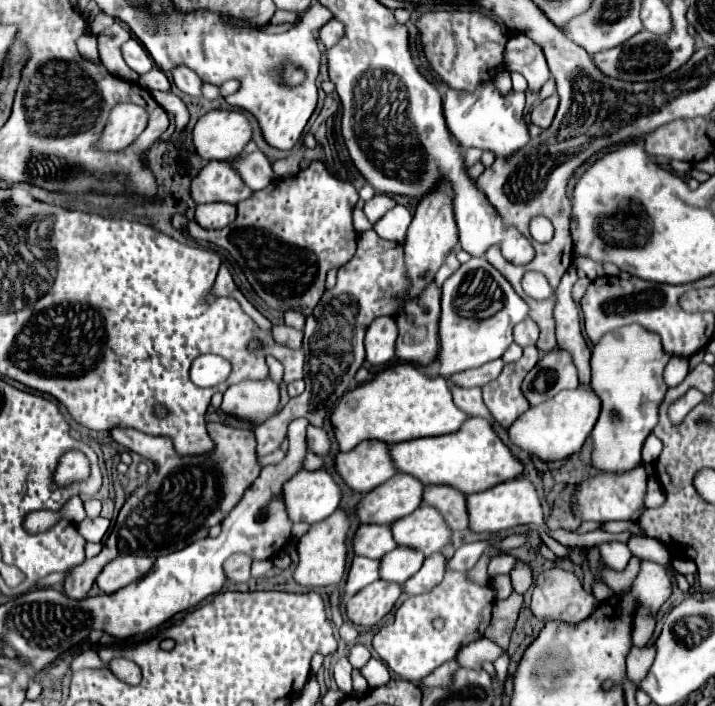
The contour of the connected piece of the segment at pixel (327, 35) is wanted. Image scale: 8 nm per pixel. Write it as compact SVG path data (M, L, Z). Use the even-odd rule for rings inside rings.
M334 18L320 28L320 40L322 40L322 44L324 44L326 48L332 48L332 46L340 40L340 36L344 36L344 28L342 28L342 24L340 24L338 20L334 20Z

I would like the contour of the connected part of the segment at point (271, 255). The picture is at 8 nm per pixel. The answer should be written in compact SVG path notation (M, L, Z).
M312 162L308 168L300 170L294 178L274 180L268 188L254 192L248 200L238 204L236 220L222 230L204 230L196 222L190 222L186 216L176 214L172 218L172 226L178 230L188 230L188 234L196 240L212 242L220 248L226 248L234 260L238 260L240 268L250 278L256 294L274 310L300 310L312 312L324 294L324 280L330 268L344 266L356 252L356 230L352 226L352 208L358 202L358 192L352 184L334 178L322 162Z

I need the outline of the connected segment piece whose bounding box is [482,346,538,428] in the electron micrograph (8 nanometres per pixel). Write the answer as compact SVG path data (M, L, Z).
M536 346L524 350L532 350L532 354L524 354L514 364L506 364L500 376L482 388L484 404L502 428L508 428L520 414L530 408L520 392L520 380L524 380L528 370L538 362L538 350Z

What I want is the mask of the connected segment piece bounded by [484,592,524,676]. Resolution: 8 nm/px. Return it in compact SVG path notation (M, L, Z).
M512 592L506 600L502 600L502 604L494 602L494 608L492 608L494 616L492 616L492 622L486 628L484 636L502 648L502 656L494 660L494 668L498 672L498 676L506 676L510 634L512 634L512 630L516 626L522 604L524 604L524 598L522 598L522 594L516 594L516 592Z

